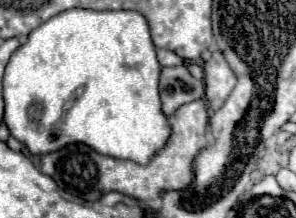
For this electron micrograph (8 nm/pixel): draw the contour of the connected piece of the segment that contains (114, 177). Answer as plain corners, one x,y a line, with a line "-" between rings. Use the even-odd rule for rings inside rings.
202,99
192,101
176,109
174,115
168,117
170,123
170,139
168,143
156,151
152,161
148,165
138,165
128,159
114,159
96,153
84,143
74,143
64,149
58,149
56,153
46,153
40,157
40,169
50,175
56,185
72,195
78,195
86,201
100,199
102,193
118,191
124,195
130,195
140,201
148,201
154,197
160,197
164,189
184,189
192,183
192,161
200,149
208,145
206,141
206,127
208,127
208,113

